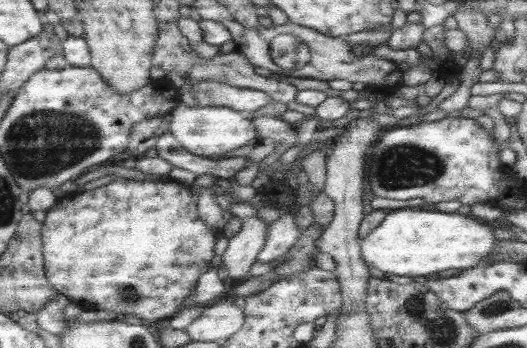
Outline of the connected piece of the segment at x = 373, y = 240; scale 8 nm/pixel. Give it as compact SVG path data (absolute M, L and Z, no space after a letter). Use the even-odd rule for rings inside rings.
M405 208L396 209L386 215L379 226L373 228L363 239L359 238L360 251L364 263L374 270L380 270L385 275L430 276L442 270L468 270L480 264L485 264L496 250L500 242L494 237L493 229L488 222L456 213L446 213L435 209Z

